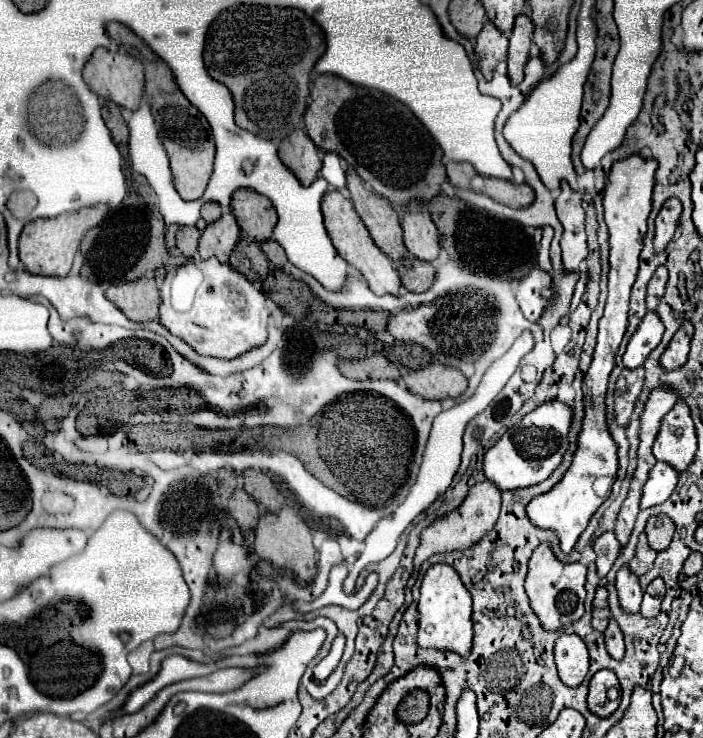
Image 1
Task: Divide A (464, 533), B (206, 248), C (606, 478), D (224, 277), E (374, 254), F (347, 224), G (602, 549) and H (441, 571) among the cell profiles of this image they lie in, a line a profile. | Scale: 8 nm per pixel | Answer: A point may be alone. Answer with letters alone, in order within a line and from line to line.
A
B
C
D
E F
G
H

